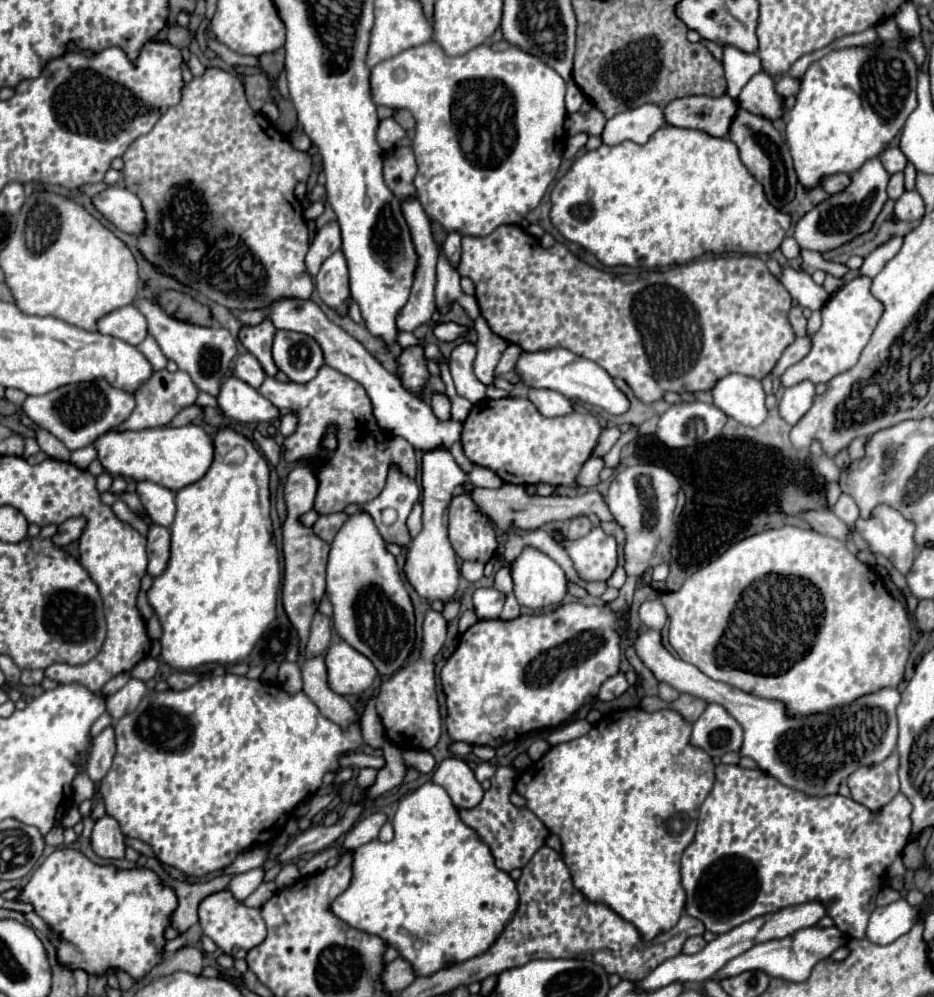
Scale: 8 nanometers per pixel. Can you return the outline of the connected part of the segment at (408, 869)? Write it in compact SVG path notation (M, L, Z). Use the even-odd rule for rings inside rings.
M433 782L423 784L399 802L393 828L395 838L389 844L371 840L353 850L351 884L333 900L331 912L351 928L383 938L411 964L415 976L433 976L443 968L485 952L517 910L515 880L495 866L489 846L477 836L477 832L473 832L473 828L463 824L449 794Z

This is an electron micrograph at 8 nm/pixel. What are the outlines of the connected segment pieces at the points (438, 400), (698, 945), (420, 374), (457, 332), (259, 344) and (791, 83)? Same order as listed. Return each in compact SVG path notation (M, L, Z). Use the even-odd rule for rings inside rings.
M433 392L431 394L431 410L439 420L451 420L451 400L447 398L447 394L439 394Z
M691 936L683 944L683 952L685 954L697 954L699 950L703 950L703 946L705 946L705 938L703 936Z
M421 346L405 348L403 354L401 354L401 358L399 358L399 362L401 362L401 366L399 366L401 382L411 392L419 394L421 388L425 386L427 378L429 378L427 364L425 364L425 356L423 356L423 348Z
M447 322L447 324L437 324L435 326L435 336L443 342L451 342L451 340L457 340L461 336L465 336L465 328L455 324L455 322Z
M265 320L259 326L245 326L239 334L239 340L243 342L243 346L259 360L259 364L263 366L265 374L275 378L277 376L277 366L273 364L271 358L271 344L273 344L273 336L275 336L275 326L271 320Z
M781 76L781 80L777 80L777 84L775 84L775 90L777 90L777 94L781 96L781 98L787 98L787 96L793 96L799 88L799 80L795 80L795 78L791 78L791 76Z

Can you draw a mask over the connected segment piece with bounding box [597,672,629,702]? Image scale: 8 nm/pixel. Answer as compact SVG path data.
M619 672L617 676L613 676L613 678L605 680L605 684L601 684L601 690L599 690L597 698L603 700L603 702L609 702L609 700L619 698L627 688L629 688L629 684L627 684L627 680L625 680L625 674Z

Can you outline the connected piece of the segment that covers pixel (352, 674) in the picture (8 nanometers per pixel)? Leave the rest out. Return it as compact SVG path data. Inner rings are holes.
M343 640L329 646L325 664L329 670L329 686L341 696L363 694L377 680L373 662Z

